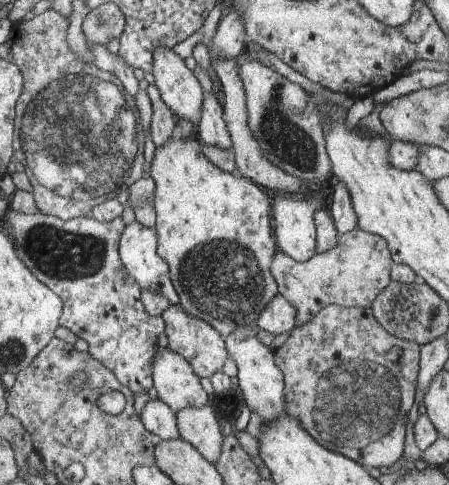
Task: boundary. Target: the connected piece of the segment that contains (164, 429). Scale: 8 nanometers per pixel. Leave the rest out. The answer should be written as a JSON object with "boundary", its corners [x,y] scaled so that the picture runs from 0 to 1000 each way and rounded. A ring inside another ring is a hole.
{"boundary":[[[354,819],[325,833],[314,858],[327,887],[352,909],[394,907],[403,901],[396,858]]]}

